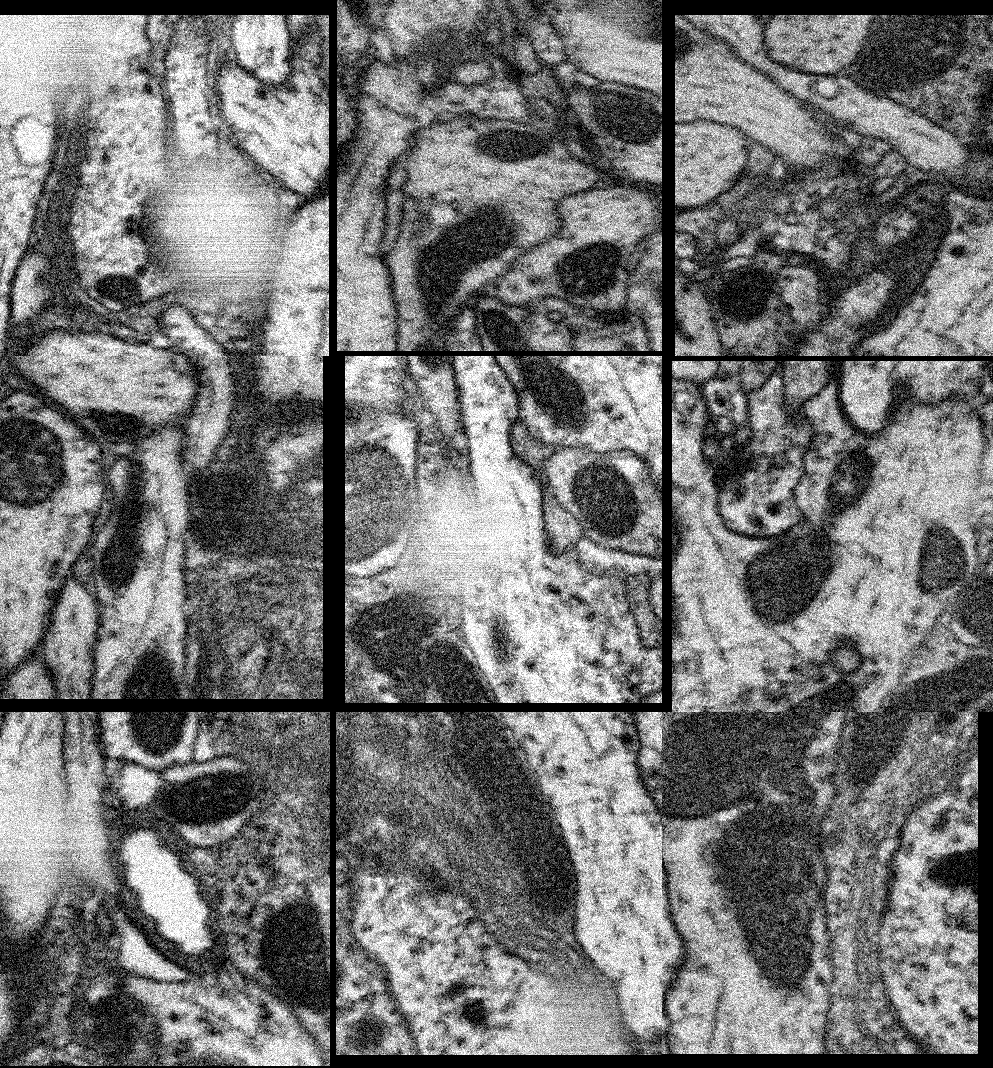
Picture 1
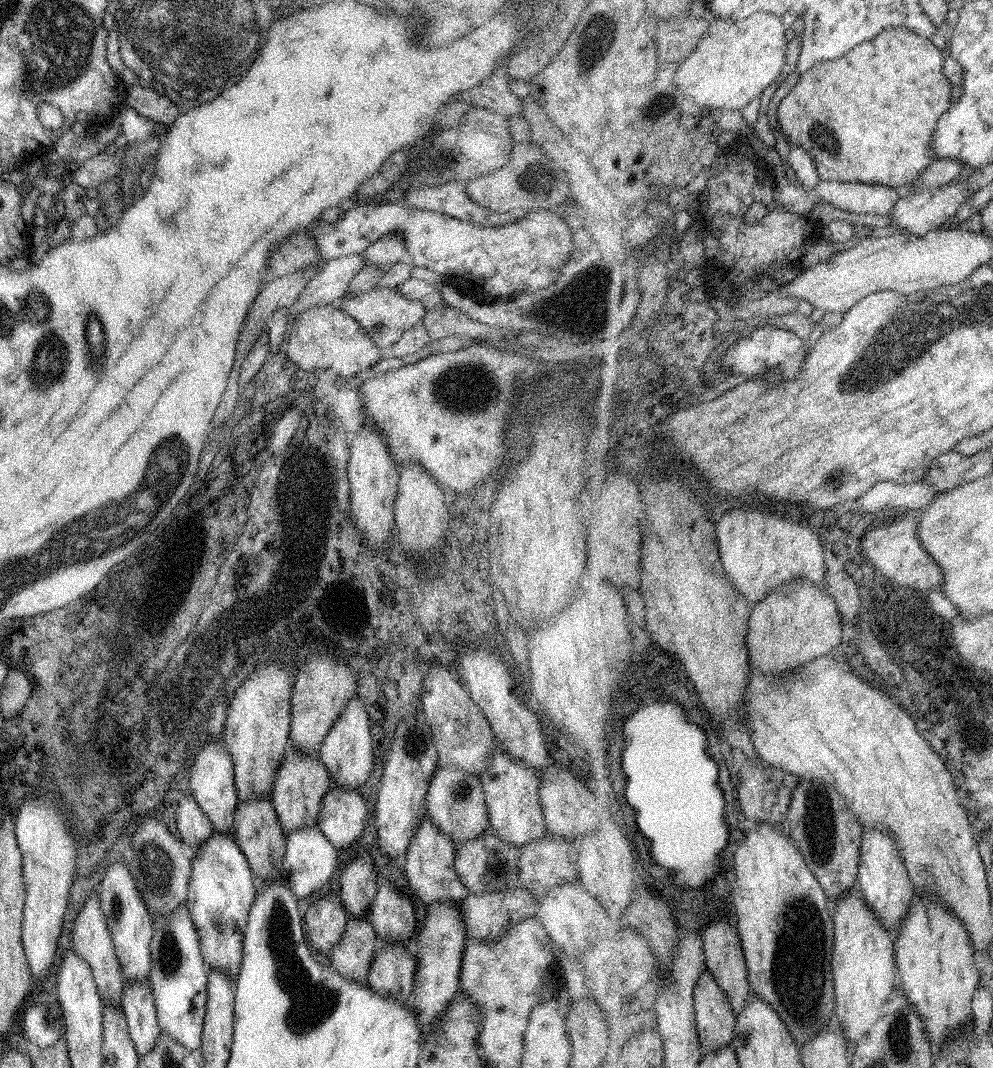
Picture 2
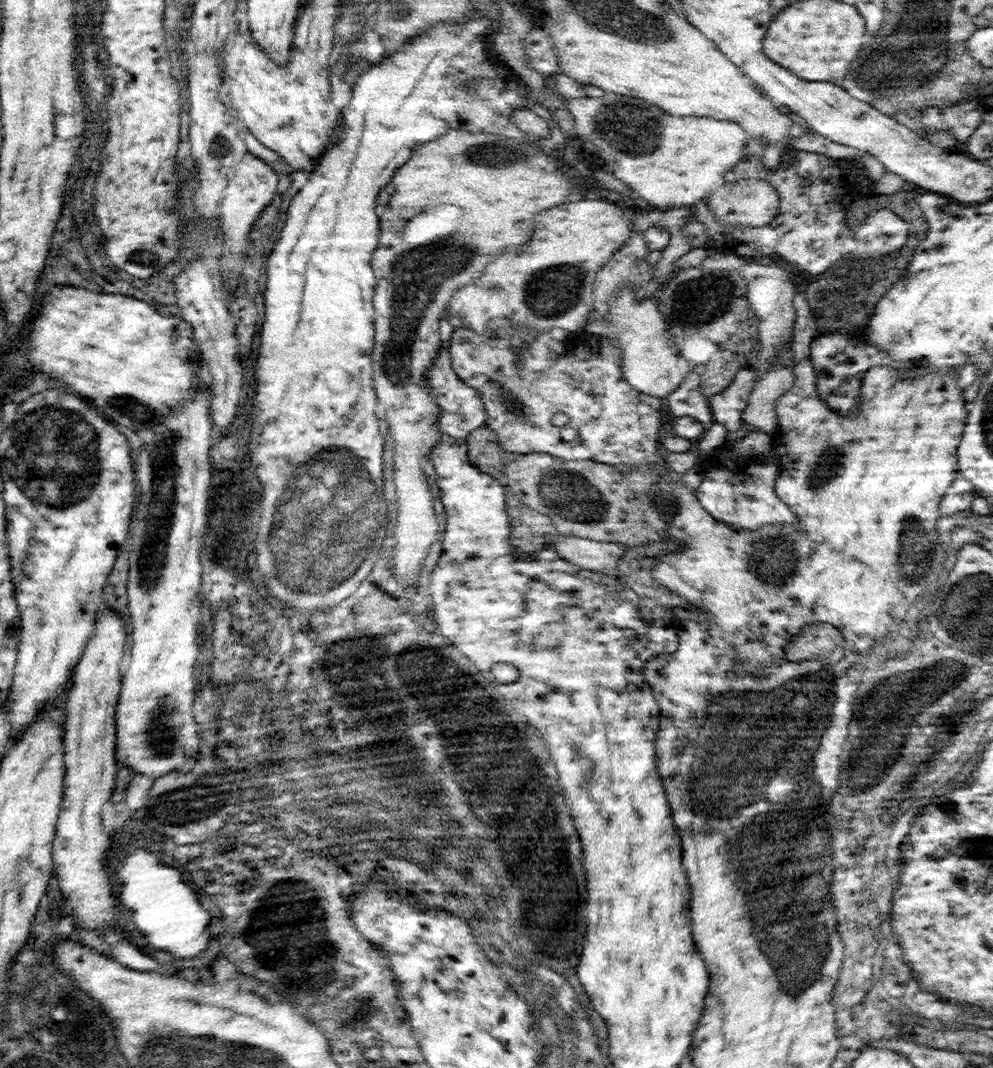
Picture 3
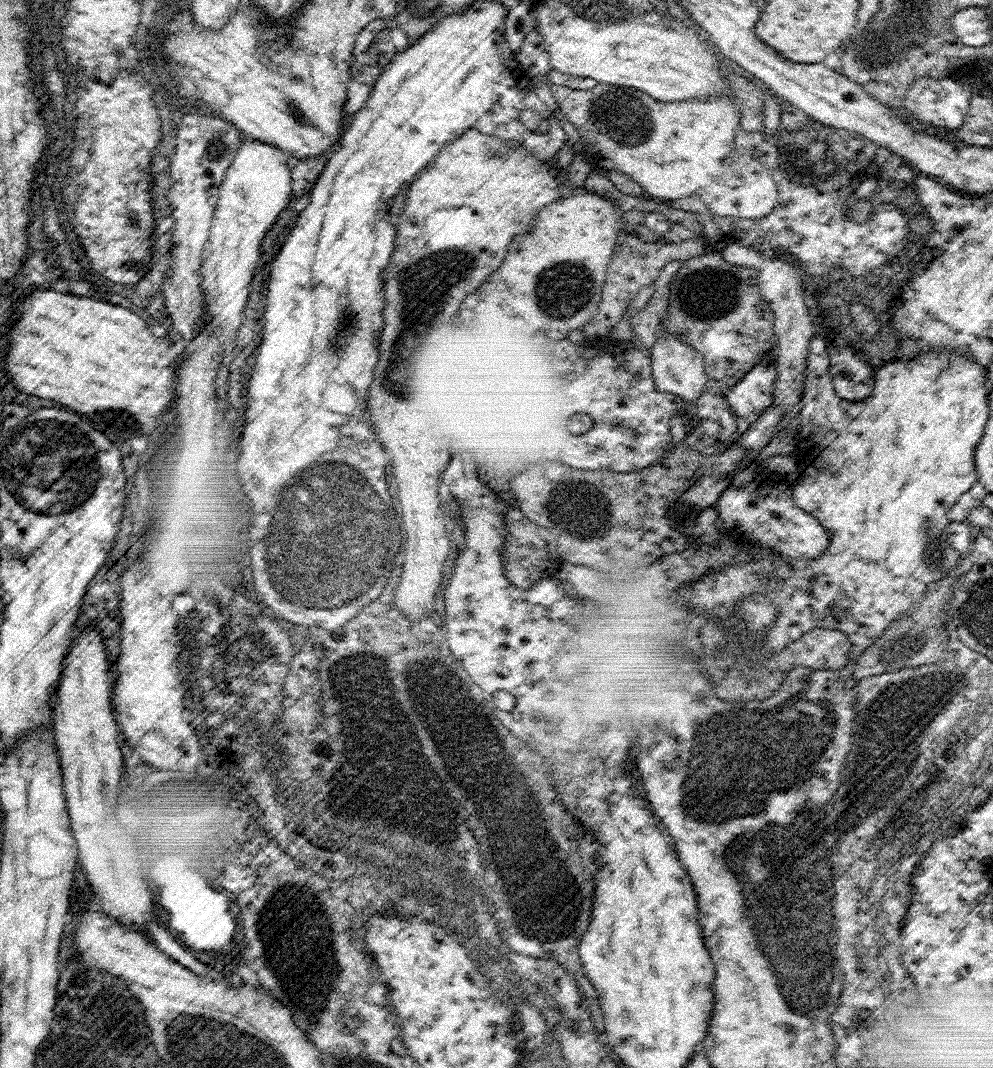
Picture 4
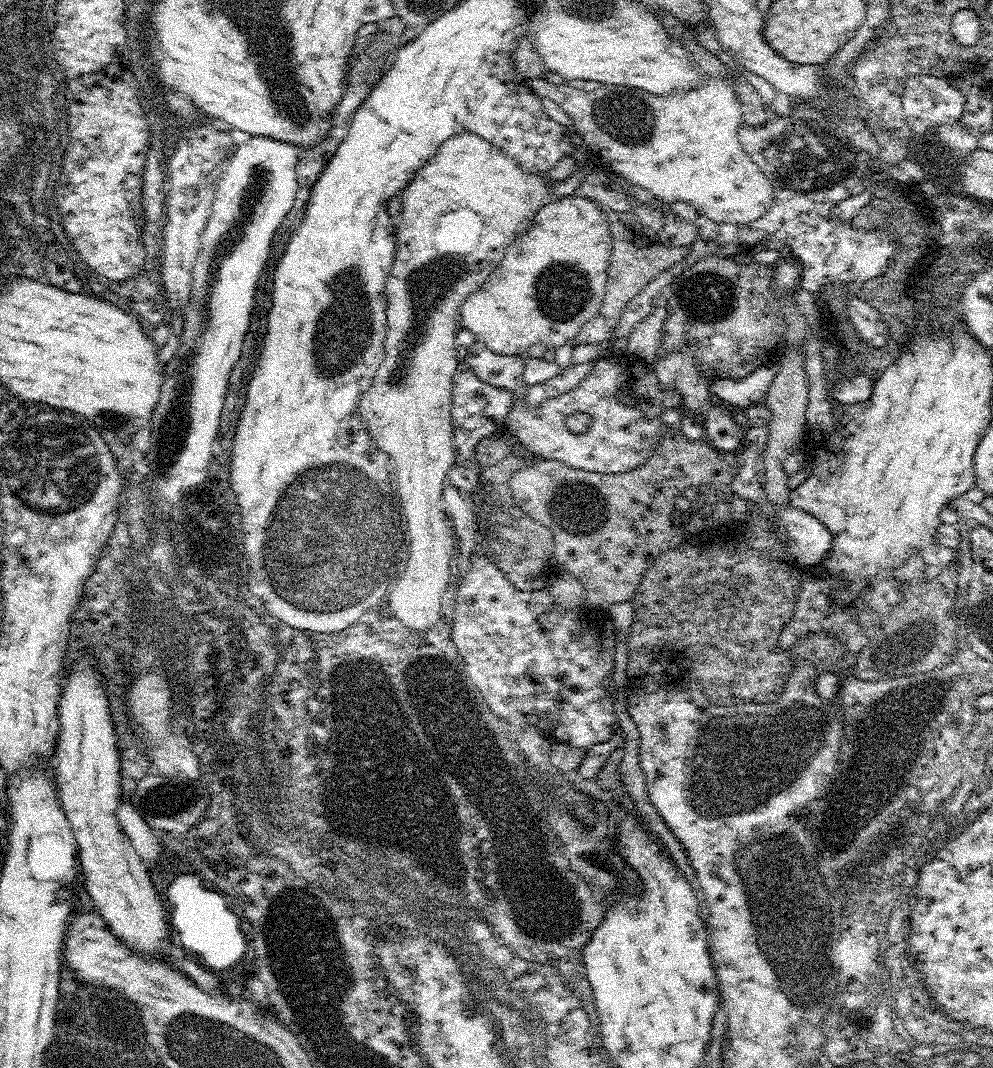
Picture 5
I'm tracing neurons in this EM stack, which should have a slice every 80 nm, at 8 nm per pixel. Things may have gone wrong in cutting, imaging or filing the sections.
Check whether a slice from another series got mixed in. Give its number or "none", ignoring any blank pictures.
2

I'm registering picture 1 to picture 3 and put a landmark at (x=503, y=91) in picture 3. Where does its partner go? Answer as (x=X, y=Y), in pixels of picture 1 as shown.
(x=507, y=82)

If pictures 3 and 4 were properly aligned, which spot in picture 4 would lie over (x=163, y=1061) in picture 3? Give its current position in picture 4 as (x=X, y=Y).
(x=189, y=1044)

